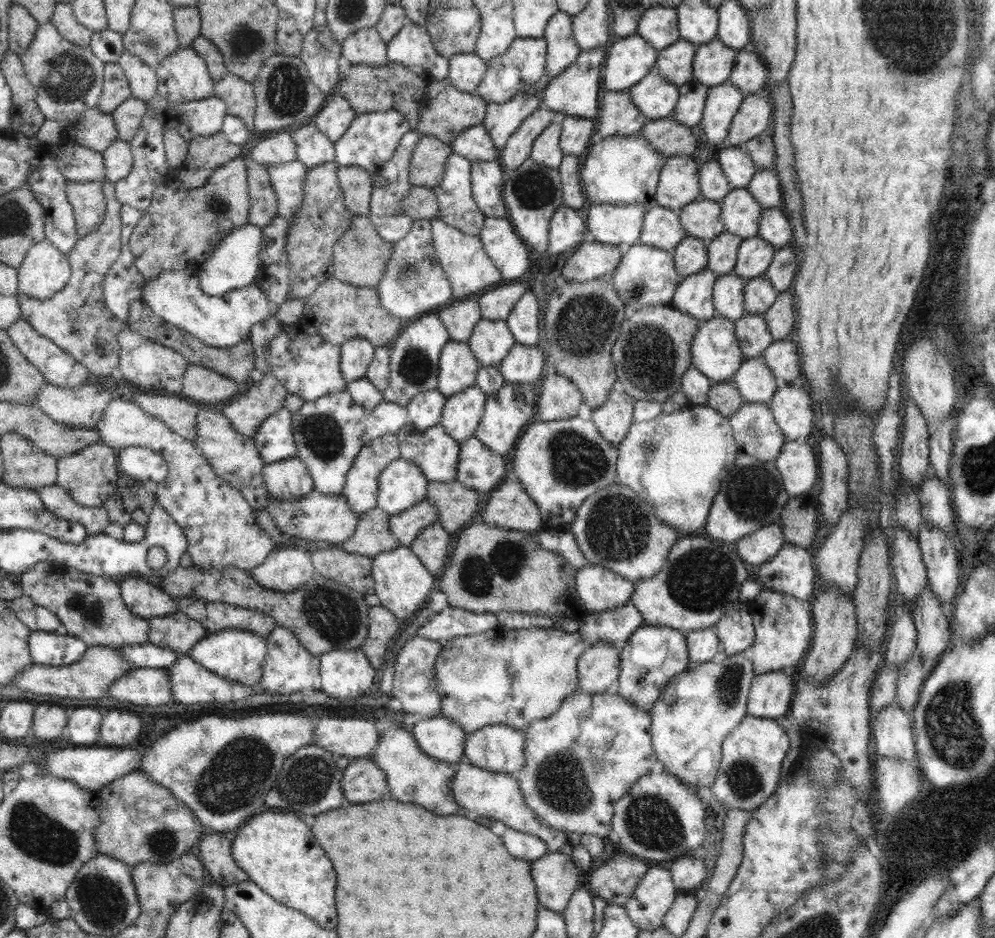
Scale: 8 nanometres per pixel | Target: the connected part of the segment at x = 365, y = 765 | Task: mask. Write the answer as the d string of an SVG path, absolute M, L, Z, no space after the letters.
M366 757L352 759L343 770L340 785L346 803L370 803L389 795L384 772Z

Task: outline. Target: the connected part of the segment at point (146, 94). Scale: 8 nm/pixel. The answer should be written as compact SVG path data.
M124 48L117 63L124 69L131 89L131 96L149 102L157 93L158 77L156 71Z

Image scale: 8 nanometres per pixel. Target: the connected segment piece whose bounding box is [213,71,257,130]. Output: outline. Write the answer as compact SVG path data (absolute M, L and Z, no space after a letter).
M226 71L214 84L214 95L222 99L228 107L228 115L244 121L246 129L254 130L257 102L253 84Z

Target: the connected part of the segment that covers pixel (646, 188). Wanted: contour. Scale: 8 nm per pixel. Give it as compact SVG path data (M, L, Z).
M639 133L630 136L597 136L588 148L588 156L581 167L581 185L594 204L640 204L651 209L657 203L654 192L658 189L659 174L667 160Z

